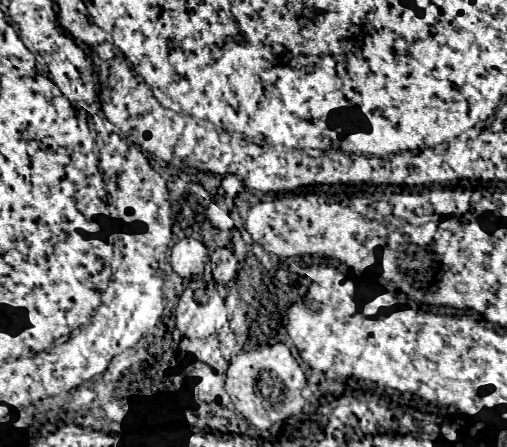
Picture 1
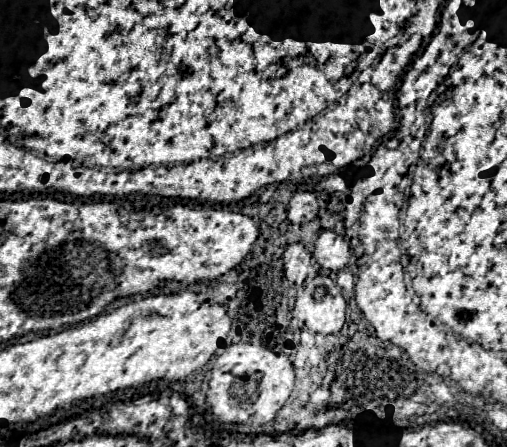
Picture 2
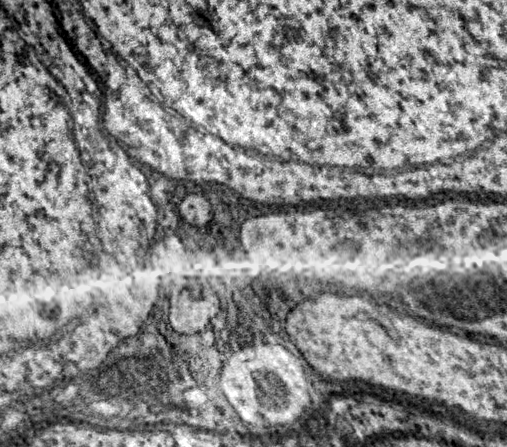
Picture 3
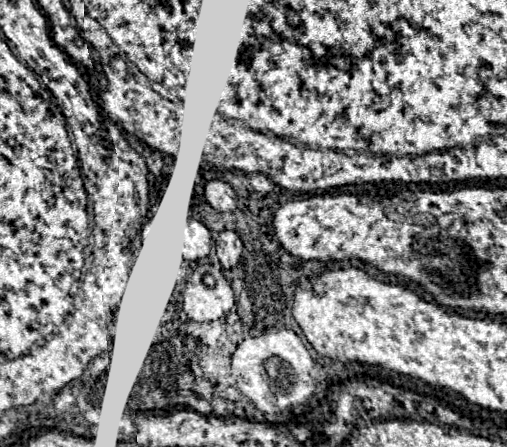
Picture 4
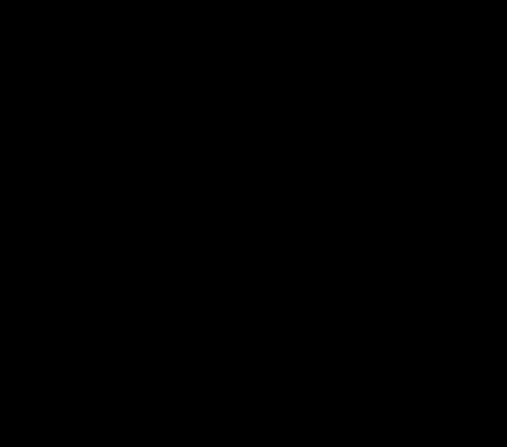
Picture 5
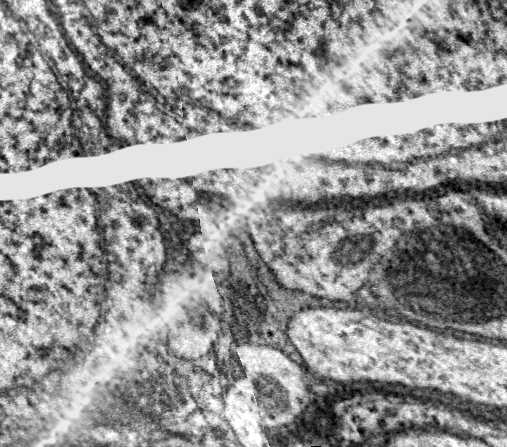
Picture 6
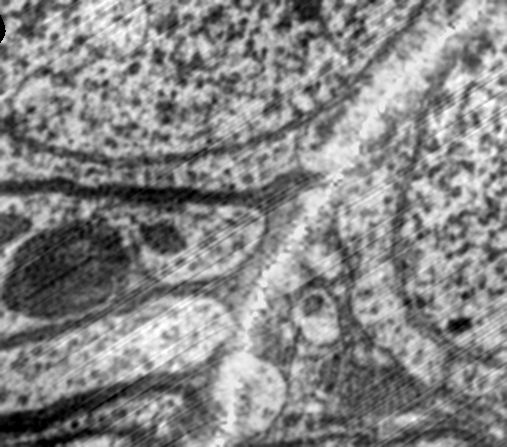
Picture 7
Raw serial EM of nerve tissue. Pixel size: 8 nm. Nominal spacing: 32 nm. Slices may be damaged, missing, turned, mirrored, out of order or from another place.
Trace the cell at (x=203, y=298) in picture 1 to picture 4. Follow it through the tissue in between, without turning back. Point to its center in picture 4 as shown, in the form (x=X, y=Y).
(x=209, y=297)

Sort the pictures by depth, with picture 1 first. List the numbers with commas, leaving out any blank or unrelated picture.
1, 4, 2, 3, 7, 6

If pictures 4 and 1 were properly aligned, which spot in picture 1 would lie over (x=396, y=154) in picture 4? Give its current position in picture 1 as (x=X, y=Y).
(x=366, y=156)

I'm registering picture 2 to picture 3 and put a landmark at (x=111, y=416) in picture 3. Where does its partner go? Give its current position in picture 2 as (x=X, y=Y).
(x=403, y=417)

